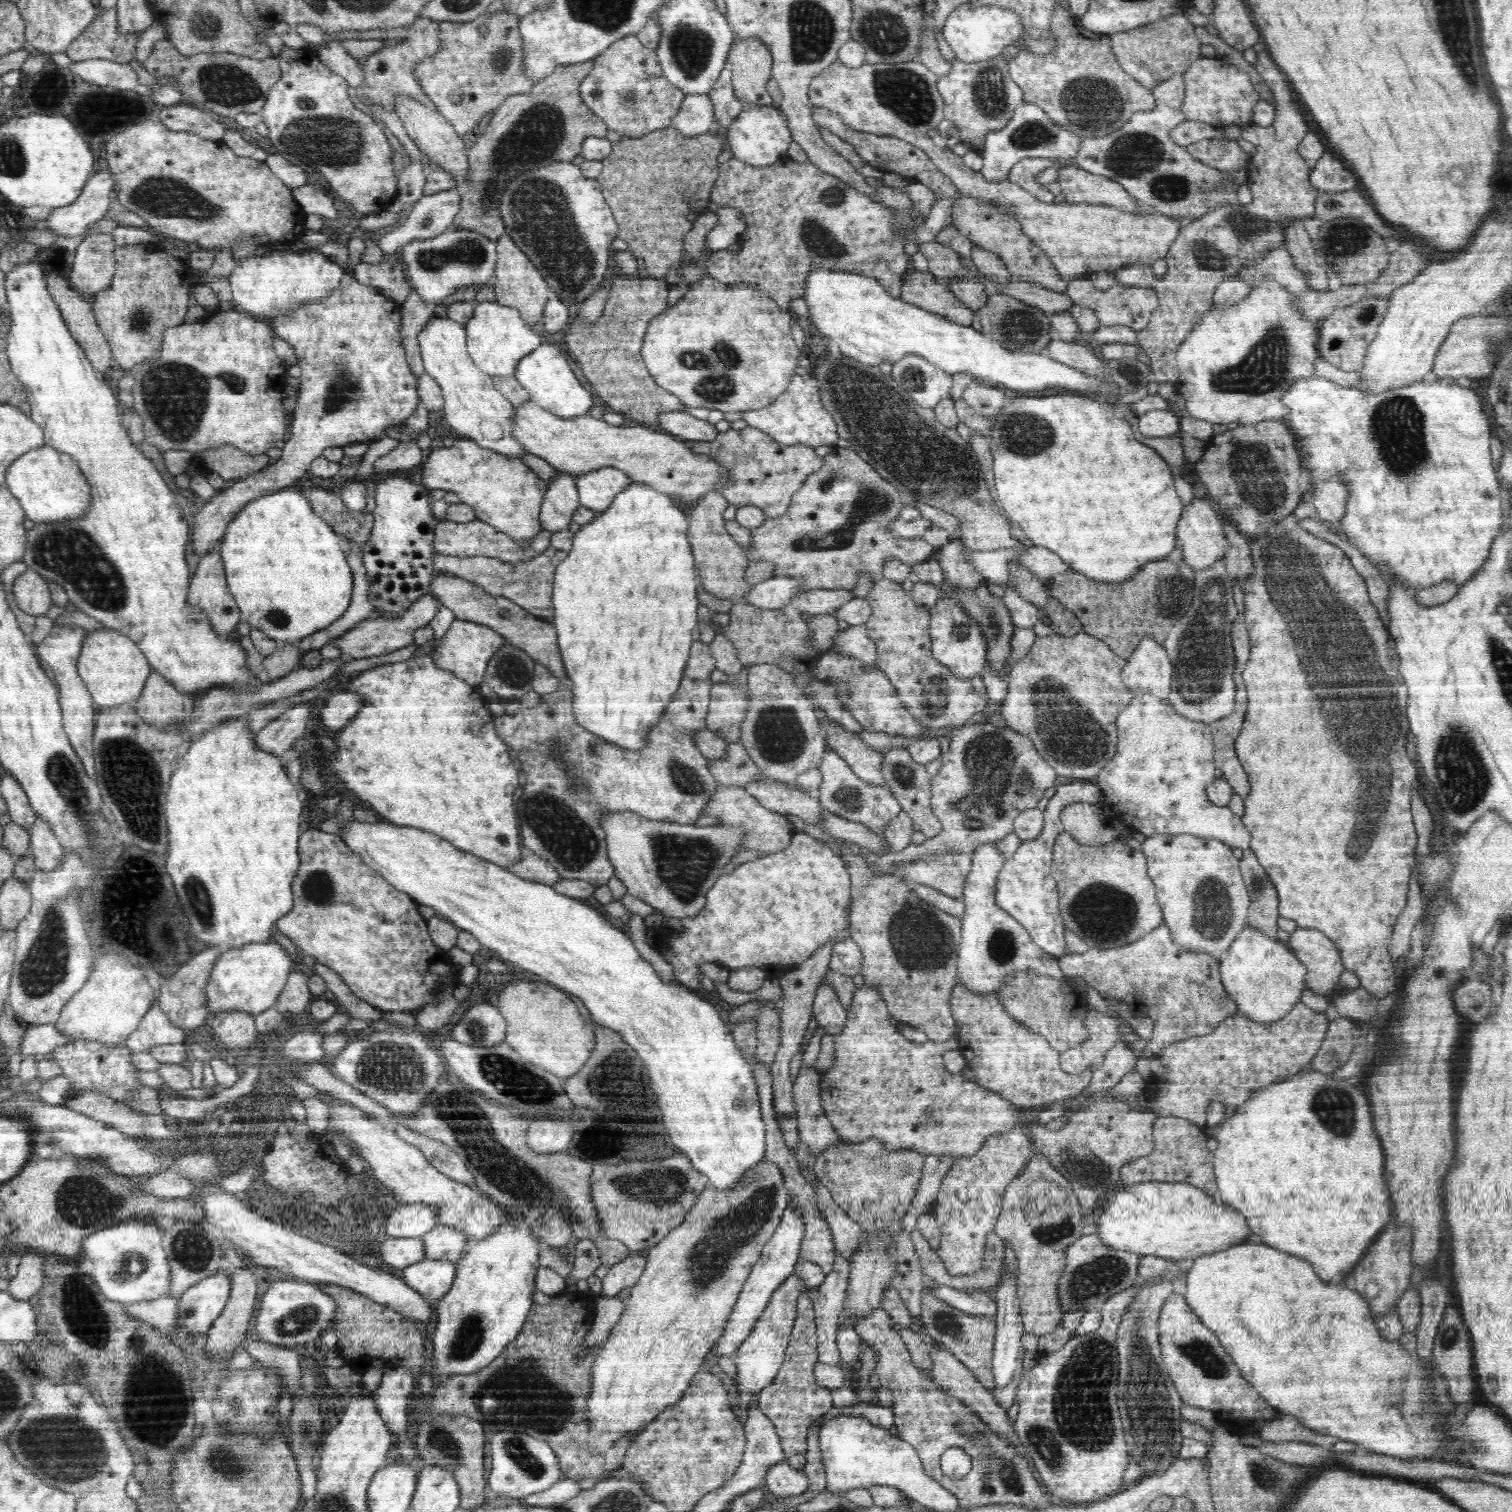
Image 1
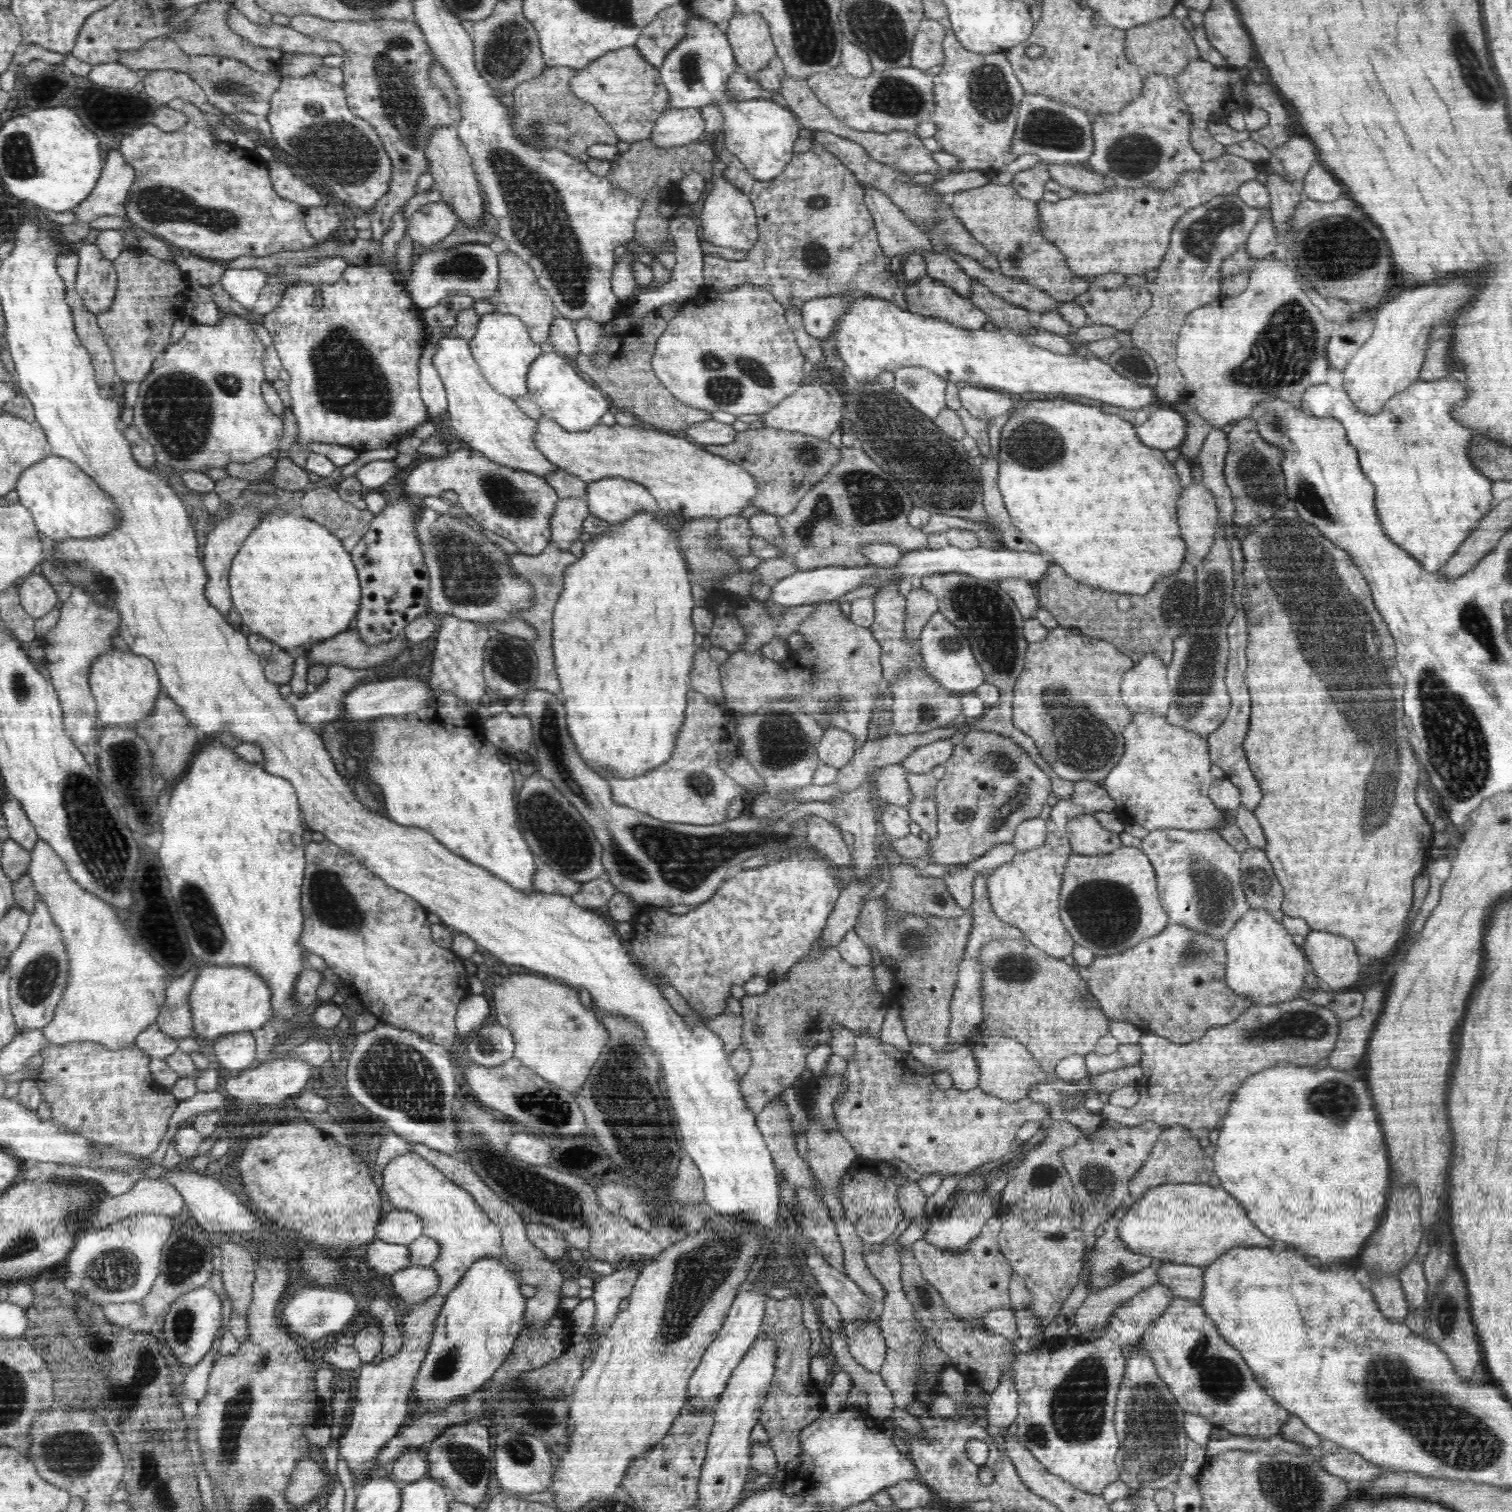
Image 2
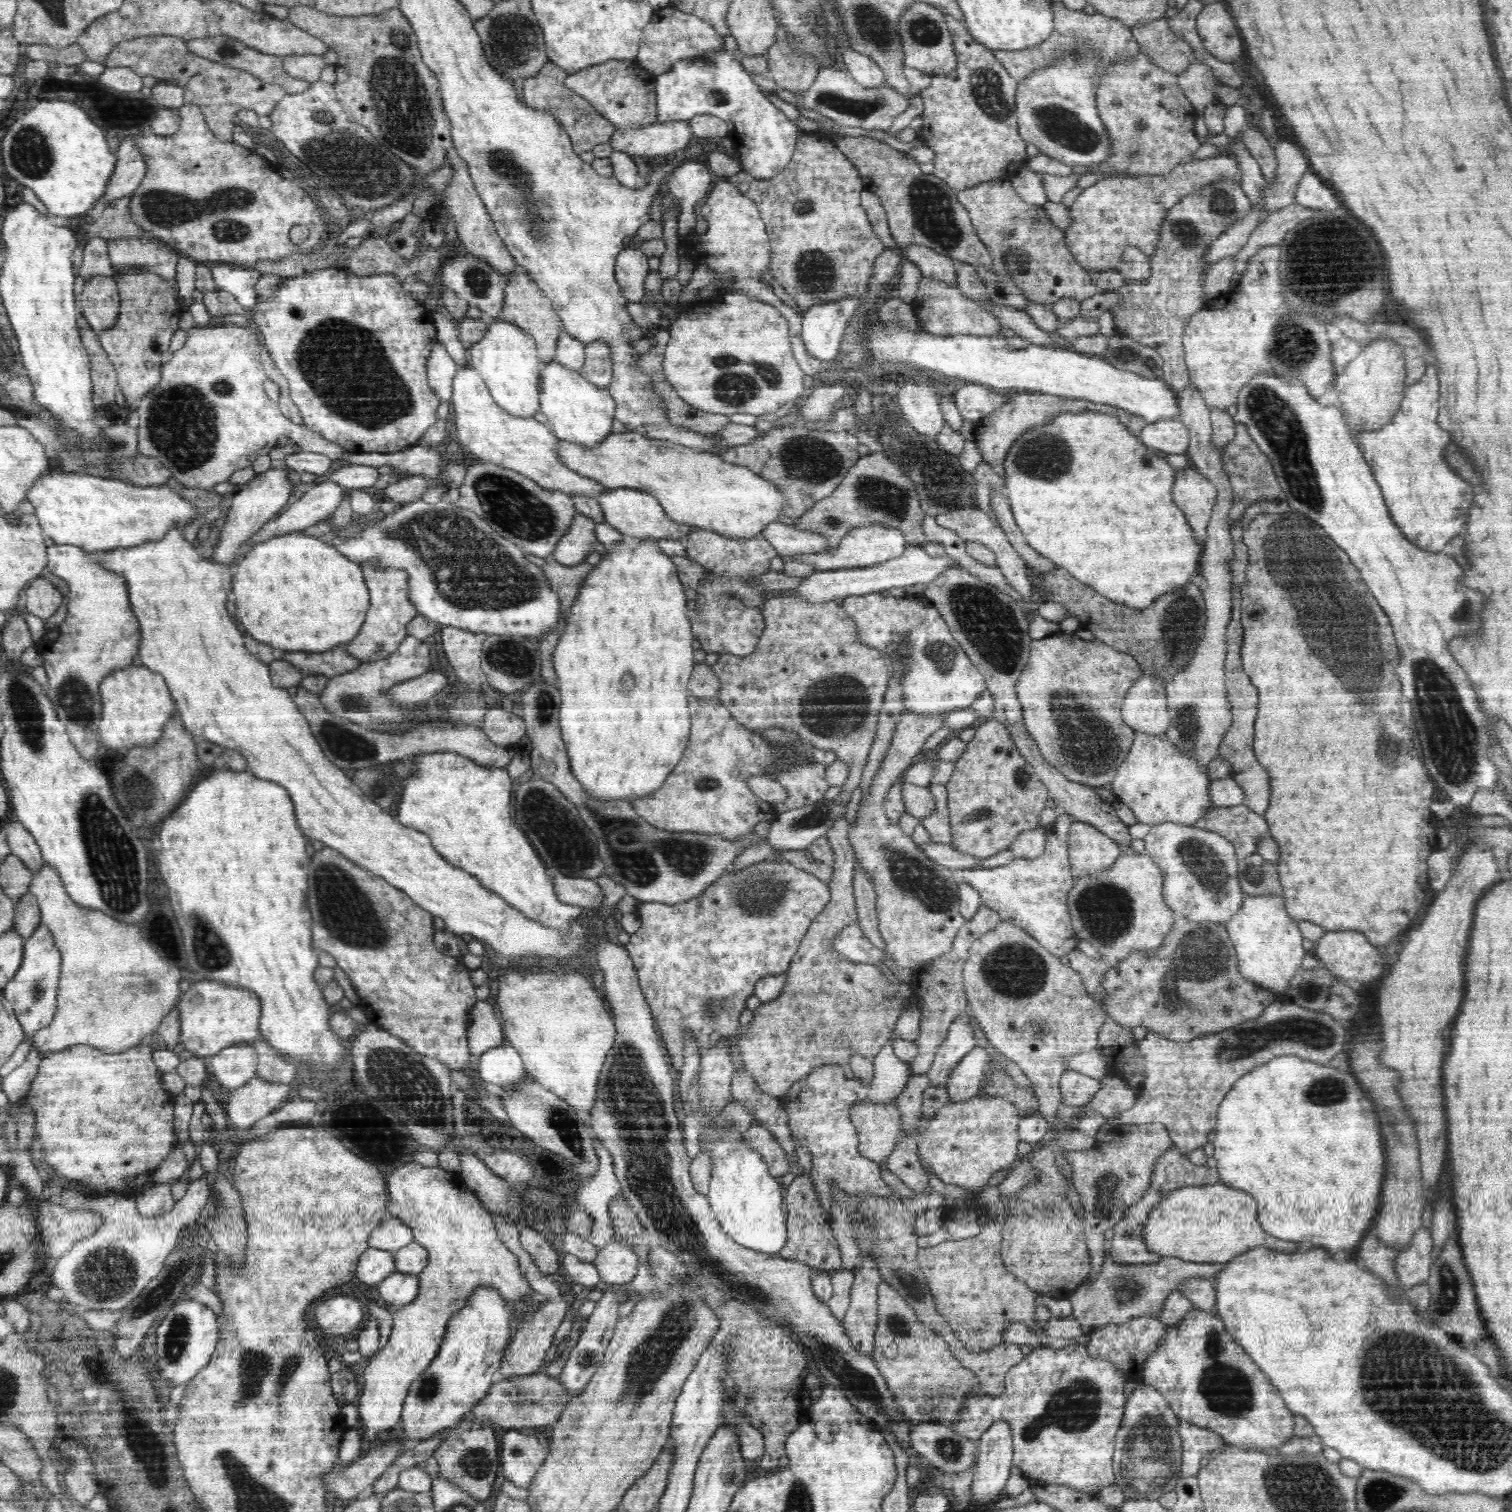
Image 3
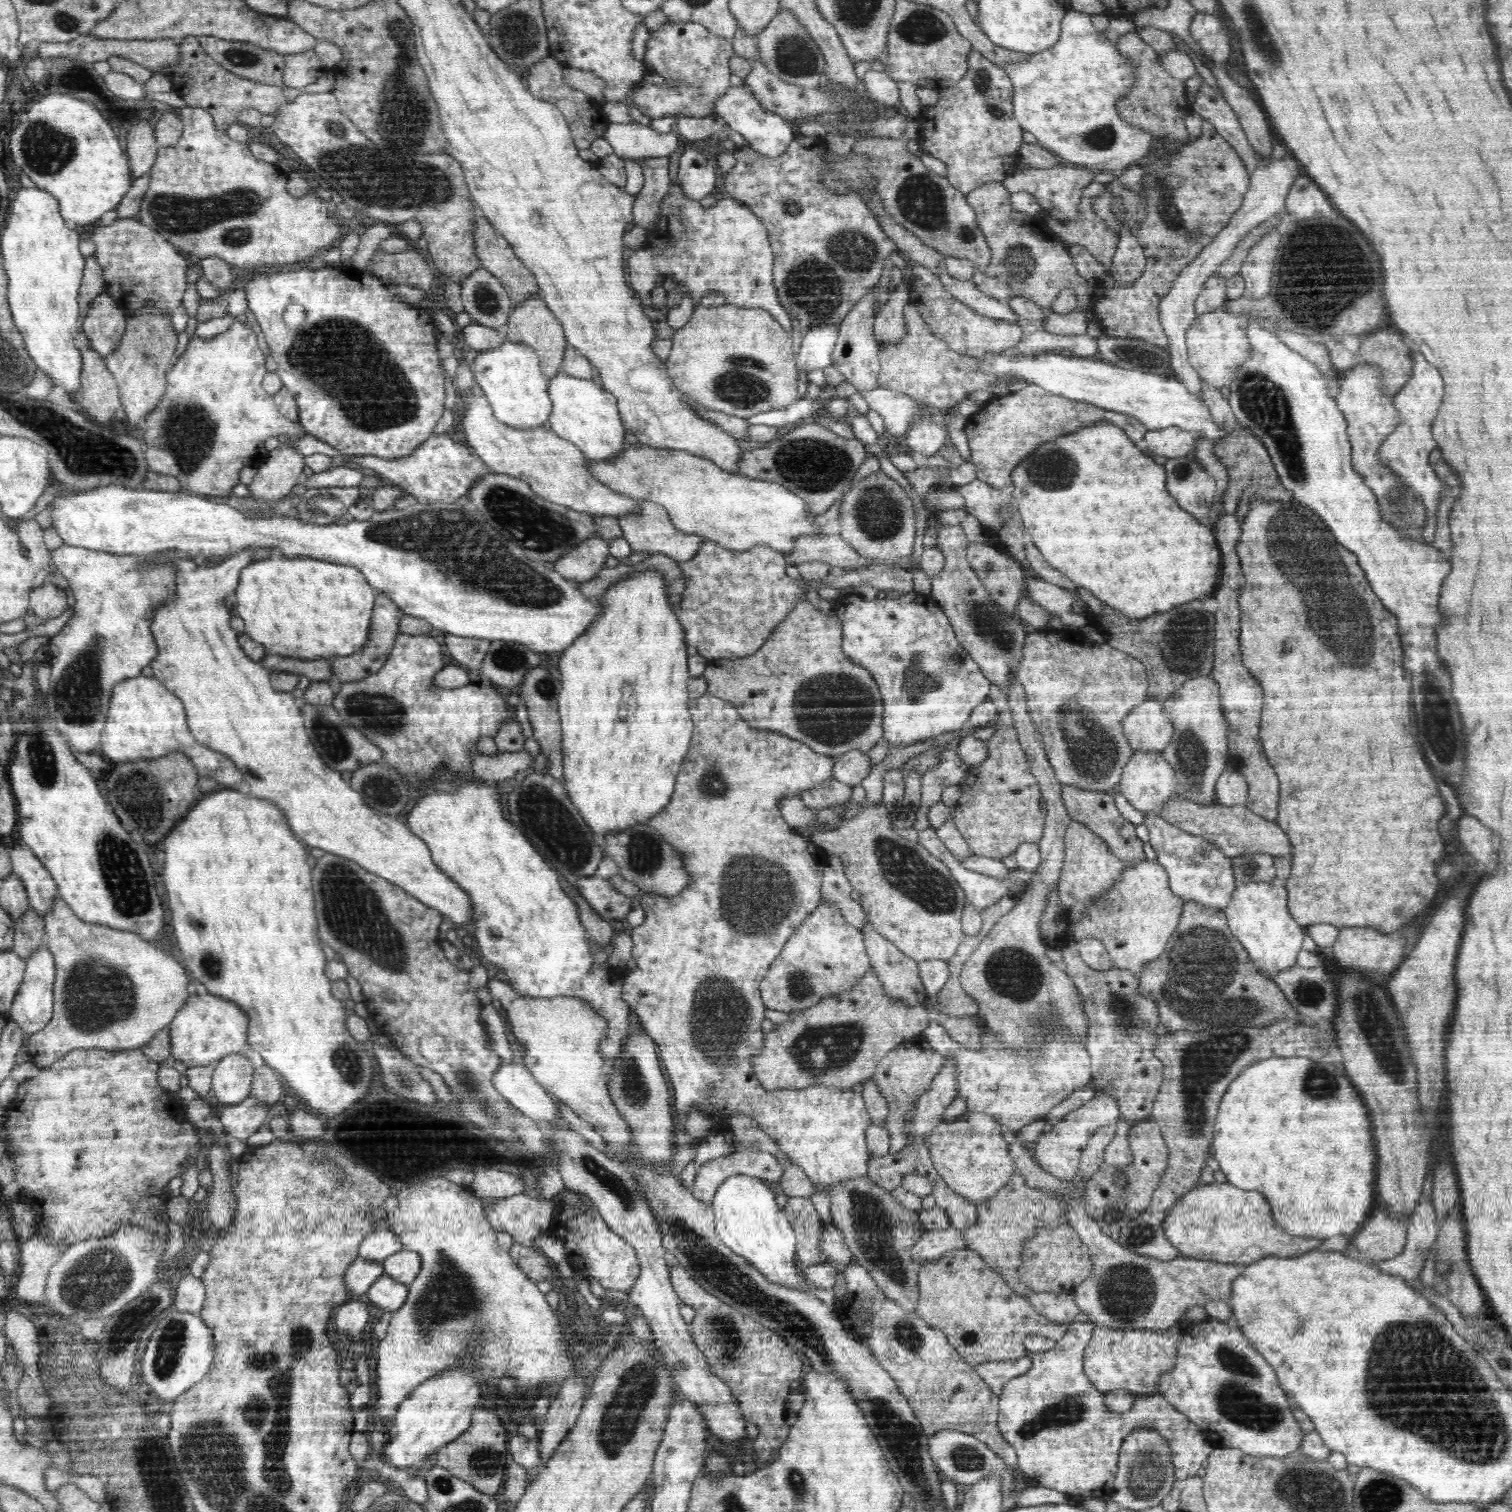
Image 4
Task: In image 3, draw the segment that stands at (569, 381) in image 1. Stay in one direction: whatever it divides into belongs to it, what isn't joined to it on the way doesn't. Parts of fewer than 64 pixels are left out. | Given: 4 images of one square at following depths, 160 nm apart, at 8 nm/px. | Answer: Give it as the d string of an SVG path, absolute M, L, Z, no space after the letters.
M556 361L542 365L540 375L539 411L548 419L547 424L552 433L572 444L598 448L612 434L612 423L615 419L617 404L609 390L606 387L596 387L579 372L569 370Z

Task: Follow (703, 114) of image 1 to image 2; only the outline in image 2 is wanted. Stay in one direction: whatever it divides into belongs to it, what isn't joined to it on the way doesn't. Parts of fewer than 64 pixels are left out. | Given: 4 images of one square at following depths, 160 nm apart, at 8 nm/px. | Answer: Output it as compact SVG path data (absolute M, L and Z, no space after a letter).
M667 109L657 119L650 139L660 147L687 145L706 132L700 109Z

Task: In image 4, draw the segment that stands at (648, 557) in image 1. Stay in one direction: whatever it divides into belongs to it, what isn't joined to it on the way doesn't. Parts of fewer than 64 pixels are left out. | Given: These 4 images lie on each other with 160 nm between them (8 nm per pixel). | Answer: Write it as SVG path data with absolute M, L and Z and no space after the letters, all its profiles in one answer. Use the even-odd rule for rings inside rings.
M646 569L643 571L632 571L632 574L626 575L623 579L610 583L608 590L600 598L608 598L608 602L612 602L612 610L608 610L608 614L604 614L604 622L600 622L600 626L596 626L596 630L587 630L584 638L580 638L580 642L576 642L576 646L572 646L572 650L568 650L568 654L562 654L558 661L558 668L561 672L562 690L559 694L558 714L561 724L561 756L563 760L563 784L568 798L576 806L584 818L584 824L588 825L590 833L593 835L607 836L620 835L629 829L634 829L636 822L638 824L648 824L648 818L652 818L658 814L668 802L670 796L674 792L676 782L676 774L680 772L682 760L688 754L693 733L693 720L689 713L689 701L687 684L691 677L688 673L688 654L686 653L686 642L684 642L684 631L677 622L676 612L670 603L670 594L666 591L666 581L662 577L660 571L656 569ZM622 684L630 684L632 688L632 696L626 700L626 706L614 706L620 698L622 692Z

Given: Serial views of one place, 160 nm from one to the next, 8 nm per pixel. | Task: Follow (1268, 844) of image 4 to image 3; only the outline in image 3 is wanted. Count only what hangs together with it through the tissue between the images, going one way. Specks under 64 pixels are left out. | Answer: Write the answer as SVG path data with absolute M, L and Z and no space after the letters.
M1246 805L1211 806L1194 827L1222 835L1235 849L1238 860L1255 855L1258 840L1270 835L1263 815L1256 814Z

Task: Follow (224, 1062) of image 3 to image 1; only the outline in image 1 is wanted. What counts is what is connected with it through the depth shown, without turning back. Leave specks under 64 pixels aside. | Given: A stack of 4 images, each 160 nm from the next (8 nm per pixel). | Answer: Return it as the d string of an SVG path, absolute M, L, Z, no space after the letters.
M224 1012L213 1016L212 1030L226 1048L253 1048L260 1039L254 1016L246 1012Z

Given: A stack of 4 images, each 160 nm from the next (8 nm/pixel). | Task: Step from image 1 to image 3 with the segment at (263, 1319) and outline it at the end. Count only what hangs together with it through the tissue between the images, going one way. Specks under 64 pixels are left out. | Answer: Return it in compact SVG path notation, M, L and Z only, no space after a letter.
M336 1295L319 1302L312 1312L312 1319L316 1319L318 1330L338 1336L360 1329L364 1322L364 1312L356 1298Z

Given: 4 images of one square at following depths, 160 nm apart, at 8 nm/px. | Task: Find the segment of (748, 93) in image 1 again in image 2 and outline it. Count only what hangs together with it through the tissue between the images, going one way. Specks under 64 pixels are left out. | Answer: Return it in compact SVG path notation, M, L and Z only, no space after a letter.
M736 12L729 22L727 39L736 62L749 80L756 80L756 72L777 54L770 26L760 12Z

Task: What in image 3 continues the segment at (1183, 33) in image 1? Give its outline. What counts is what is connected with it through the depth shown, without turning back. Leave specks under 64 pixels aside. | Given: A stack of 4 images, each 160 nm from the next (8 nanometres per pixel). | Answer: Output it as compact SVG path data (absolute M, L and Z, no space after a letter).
M1168 19L1136 24L1131 31L1139 44L1139 51L1150 55L1152 63L1172 74L1179 75L1196 63L1190 43L1172 32Z

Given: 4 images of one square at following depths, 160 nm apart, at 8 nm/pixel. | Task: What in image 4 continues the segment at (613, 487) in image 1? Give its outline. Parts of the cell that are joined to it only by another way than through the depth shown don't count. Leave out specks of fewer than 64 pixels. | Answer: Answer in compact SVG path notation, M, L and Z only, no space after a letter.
M640 501L639 506L642 506L642 514L618 517L623 537L629 542L632 551L649 551L653 555L661 554L669 560L682 564L684 561L690 561L704 545L704 537L678 530L672 524L671 518L662 505L652 501Z

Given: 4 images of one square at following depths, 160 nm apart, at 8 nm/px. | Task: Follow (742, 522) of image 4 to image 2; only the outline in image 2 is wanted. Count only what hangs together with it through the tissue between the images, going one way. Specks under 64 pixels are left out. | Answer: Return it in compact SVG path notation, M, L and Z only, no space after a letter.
M540 416L537 420L539 433L536 434L536 445L539 451L560 469L581 478L584 482L600 481L612 477L624 478L644 486L656 501L676 516L682 514L687 520L722 520L730 516L745 516L761 493L759 484L750 471L744 470L735 462L730 462L721 456L710 454L694 443L682 437L658 431L651 427L596 426L590 433L568 433L556 422Z

